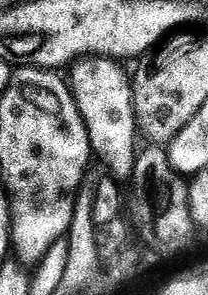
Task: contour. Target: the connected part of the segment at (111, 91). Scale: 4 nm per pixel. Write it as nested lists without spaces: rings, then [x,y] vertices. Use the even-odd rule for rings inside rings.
[[[84,57],[69,67],[68,85],[86,125],[93,157],[97,161],[99,158],[115,174],[115,179],[130,180],[134,174],[136,157],[134,137],[138,138],[140,131],[136,121],[132,78],[121,68],[123,67],[112,58]]]

